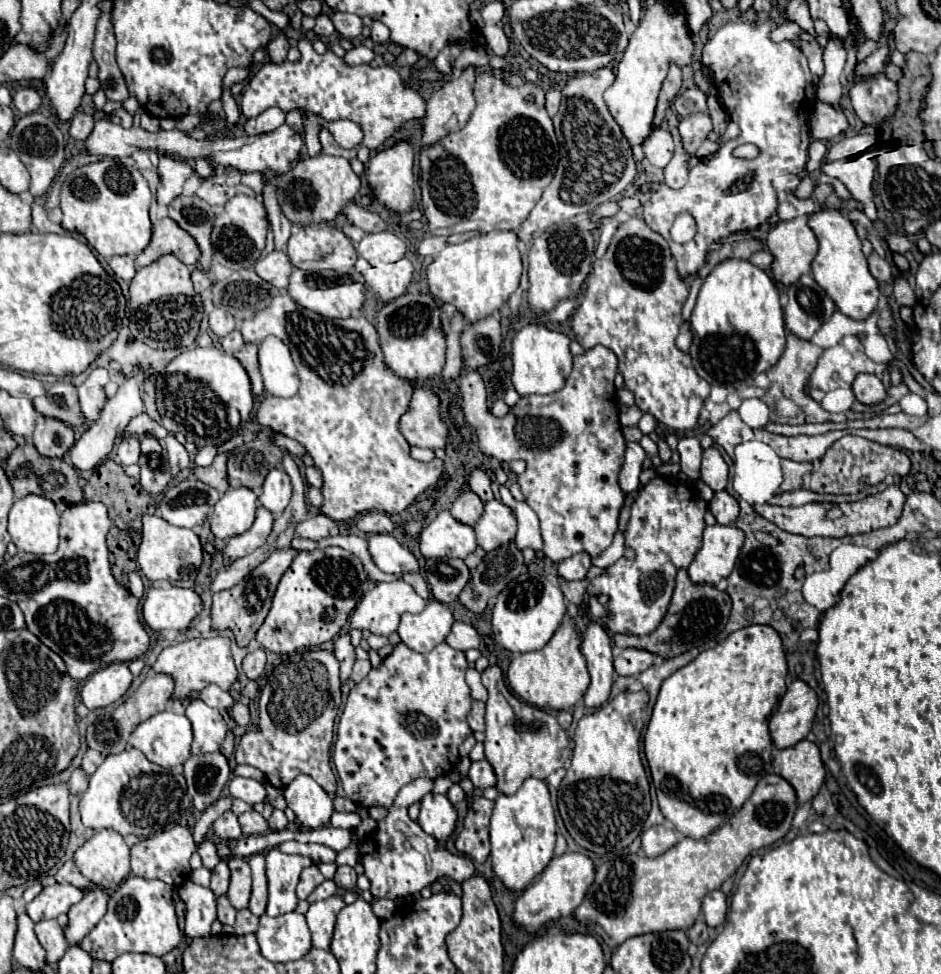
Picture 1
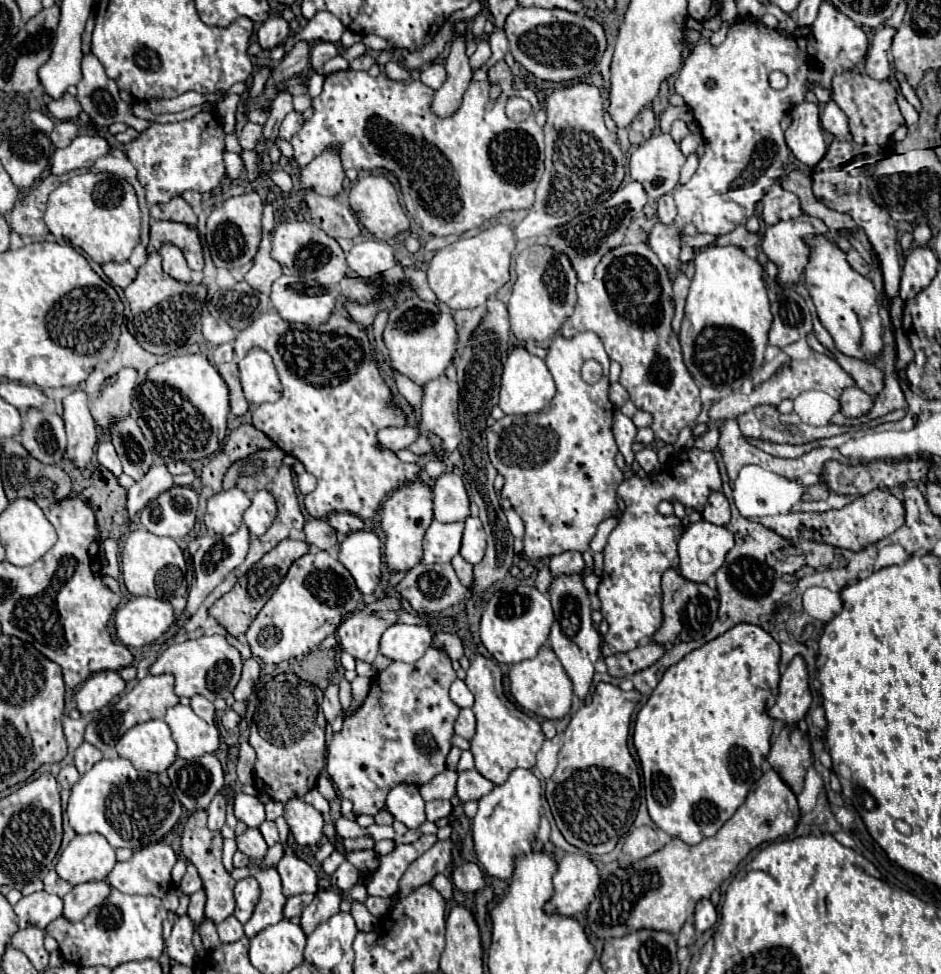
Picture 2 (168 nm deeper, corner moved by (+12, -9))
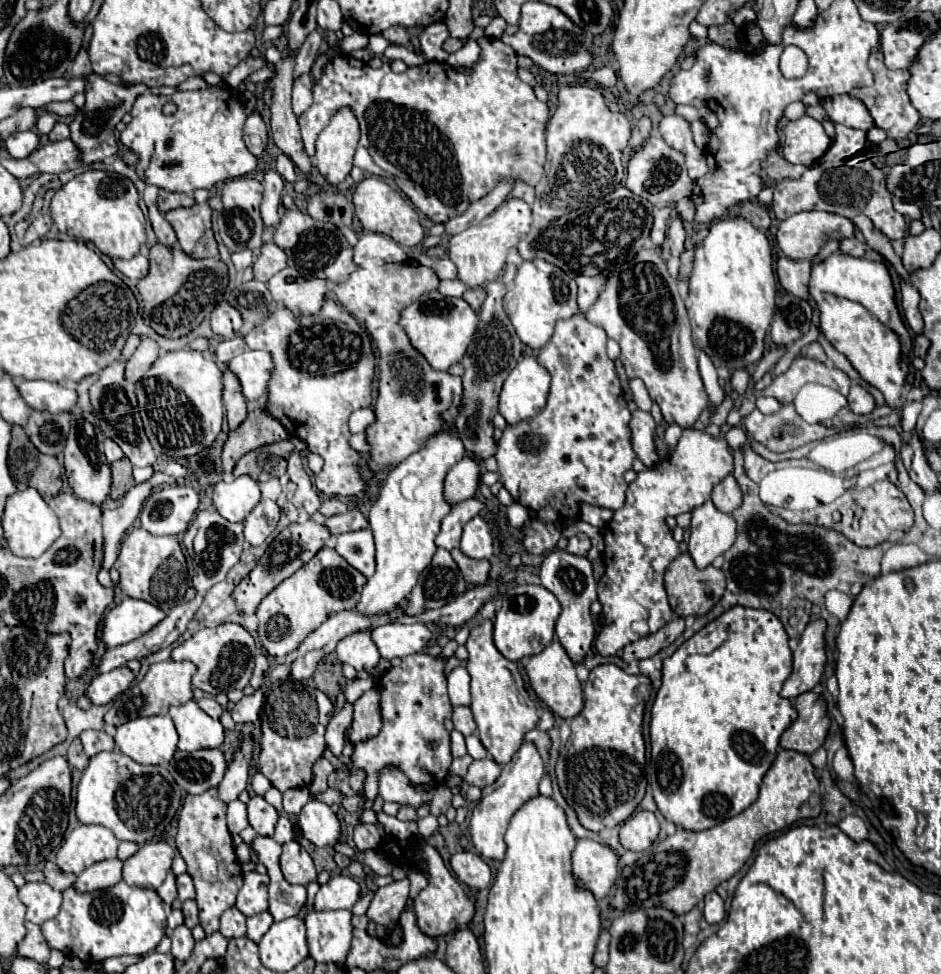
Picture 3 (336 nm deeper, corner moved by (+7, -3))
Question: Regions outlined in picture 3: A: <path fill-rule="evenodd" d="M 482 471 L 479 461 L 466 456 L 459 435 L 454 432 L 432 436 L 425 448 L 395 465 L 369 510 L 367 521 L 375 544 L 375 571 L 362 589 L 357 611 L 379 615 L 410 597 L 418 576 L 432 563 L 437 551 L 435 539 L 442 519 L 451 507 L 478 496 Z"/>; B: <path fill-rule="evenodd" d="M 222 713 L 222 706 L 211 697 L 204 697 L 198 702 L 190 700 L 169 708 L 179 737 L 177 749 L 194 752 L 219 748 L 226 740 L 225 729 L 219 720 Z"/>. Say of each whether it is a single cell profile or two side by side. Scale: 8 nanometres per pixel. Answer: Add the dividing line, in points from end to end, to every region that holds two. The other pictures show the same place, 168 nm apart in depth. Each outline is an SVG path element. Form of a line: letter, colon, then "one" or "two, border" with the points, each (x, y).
A: two, border (465, 456), (446, 473), (443, 480), (443, 499), (450, 507)
B: two, border (197, 702), (211, 717), (218, 720)

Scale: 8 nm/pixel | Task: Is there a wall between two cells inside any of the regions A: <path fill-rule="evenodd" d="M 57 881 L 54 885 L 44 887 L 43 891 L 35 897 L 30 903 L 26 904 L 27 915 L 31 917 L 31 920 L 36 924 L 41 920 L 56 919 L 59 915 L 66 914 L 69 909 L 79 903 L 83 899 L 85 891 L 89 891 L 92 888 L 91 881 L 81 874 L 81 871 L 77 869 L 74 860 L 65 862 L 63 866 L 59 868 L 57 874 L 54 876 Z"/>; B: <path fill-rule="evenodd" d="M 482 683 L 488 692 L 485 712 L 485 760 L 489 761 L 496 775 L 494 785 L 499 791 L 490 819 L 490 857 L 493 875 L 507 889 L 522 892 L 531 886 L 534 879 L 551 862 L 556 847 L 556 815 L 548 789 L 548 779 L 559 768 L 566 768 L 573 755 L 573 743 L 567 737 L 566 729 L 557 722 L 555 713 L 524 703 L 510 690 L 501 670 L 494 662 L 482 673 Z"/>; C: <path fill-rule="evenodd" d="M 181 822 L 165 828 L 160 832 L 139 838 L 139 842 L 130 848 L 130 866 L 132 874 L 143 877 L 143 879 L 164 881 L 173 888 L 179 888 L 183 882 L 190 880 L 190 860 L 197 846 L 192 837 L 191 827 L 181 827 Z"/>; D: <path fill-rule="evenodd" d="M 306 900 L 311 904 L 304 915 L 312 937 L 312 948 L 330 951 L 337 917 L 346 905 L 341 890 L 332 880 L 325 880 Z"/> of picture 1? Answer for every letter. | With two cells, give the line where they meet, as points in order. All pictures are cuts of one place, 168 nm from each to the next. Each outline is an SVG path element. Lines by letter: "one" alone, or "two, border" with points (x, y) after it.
A: two, border (57, 882), (69, 882), (84, 891)
B: two, border (545, 781), (530, 776), (512, 794), (500, 794)
C: one
D: two, border (340, 894), (338, 893), (309, 903)

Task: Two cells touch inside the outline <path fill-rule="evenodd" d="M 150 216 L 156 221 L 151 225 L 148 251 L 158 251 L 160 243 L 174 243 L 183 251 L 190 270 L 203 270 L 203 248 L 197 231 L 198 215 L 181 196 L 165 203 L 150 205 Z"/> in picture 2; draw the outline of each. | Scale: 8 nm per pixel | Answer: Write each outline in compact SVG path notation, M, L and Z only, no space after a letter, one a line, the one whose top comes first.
M175 196L168 202L150 206L150 216L156 221L172 220L189 224L191 227L197 227L198 215L195 214L193 208L181 196Z
M172 220L155 221L151 227L148 251L158 251L160 243L174 243L183 251L190 270L201 273L203 270L203 248L197 227Z

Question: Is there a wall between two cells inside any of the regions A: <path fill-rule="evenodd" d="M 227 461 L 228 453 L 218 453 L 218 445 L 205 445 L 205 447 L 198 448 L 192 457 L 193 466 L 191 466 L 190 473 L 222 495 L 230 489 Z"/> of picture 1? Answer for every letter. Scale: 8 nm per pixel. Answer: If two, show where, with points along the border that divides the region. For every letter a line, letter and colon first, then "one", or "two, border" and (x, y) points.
A: two, border (218, 453), (206, 466), (193, 465)

